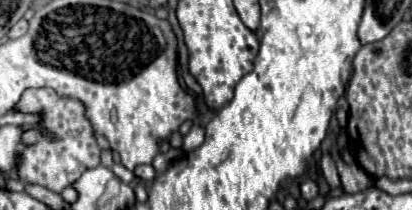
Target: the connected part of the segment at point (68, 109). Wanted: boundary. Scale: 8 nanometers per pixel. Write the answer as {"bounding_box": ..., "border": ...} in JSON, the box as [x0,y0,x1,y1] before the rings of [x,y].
{"bounding_box":[17,90,101,192],"border":[[[27,90],[21,98],[21,106],[17,106],[23,112],[41,112],[45,118],[41,122],[43,128],[47,128],[53,136],[45,136],[39,130],[27,130],[23,132],[21,142],[25,144],[19,164],[19,176],[23,182],[41,184],[53,192],[61,192],[65,186],[75,182],[83,170],[95,168],[99,164],[99,152],[101,148],[95,142],[93,128],[89,126],[85,118],[85,110],[81,102],[73,102],[69,98],[57,98],[53,90]]]}

